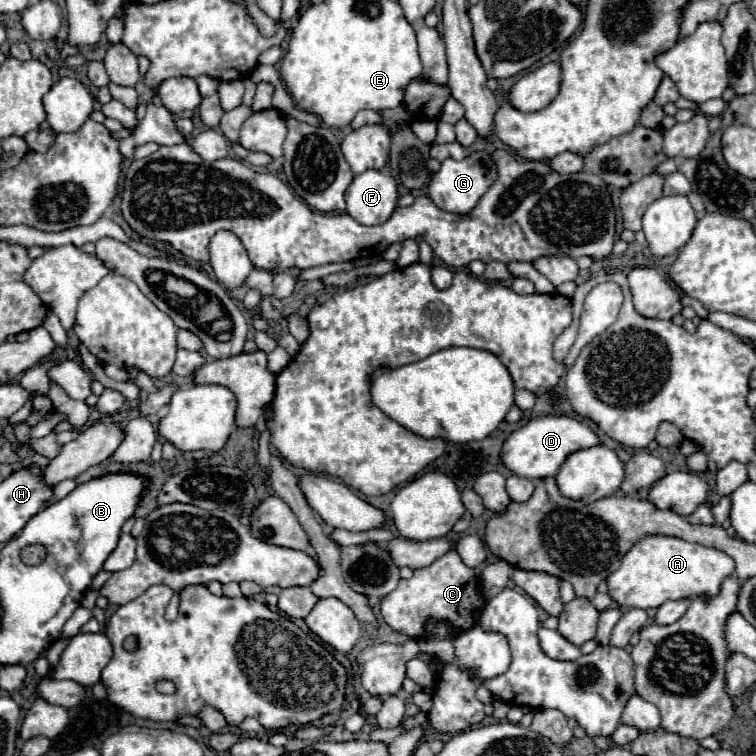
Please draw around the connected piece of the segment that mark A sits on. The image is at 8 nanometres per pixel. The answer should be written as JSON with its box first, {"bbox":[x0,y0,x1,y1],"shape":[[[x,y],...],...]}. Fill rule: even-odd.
{"bbox":[609,537,735,609],"shape":[[[645,537],[621,561],[621,567],[609,575],[609,595],[623,609],[661,607],[665,601],[719,595],[721,583],[735,573],[735,561],[719,549],[689,543],[677,537]]]}

